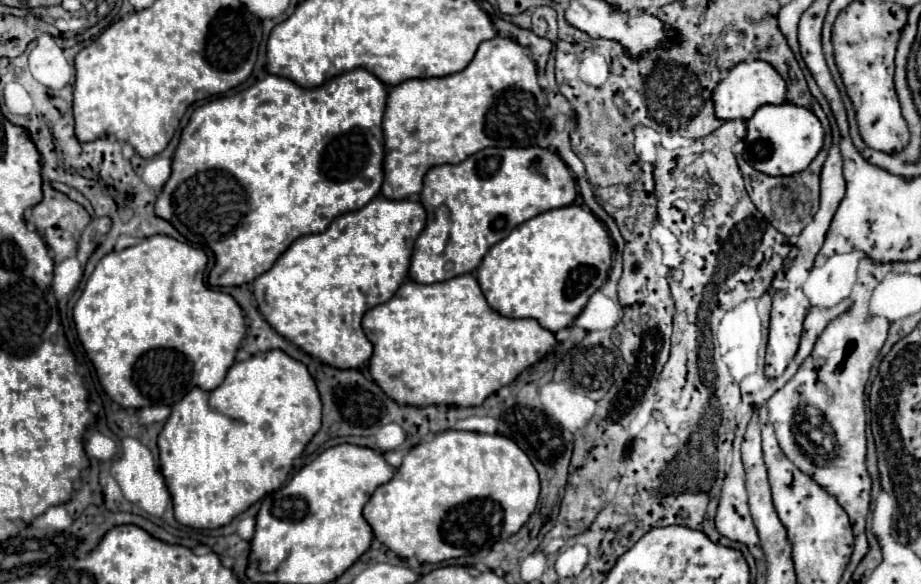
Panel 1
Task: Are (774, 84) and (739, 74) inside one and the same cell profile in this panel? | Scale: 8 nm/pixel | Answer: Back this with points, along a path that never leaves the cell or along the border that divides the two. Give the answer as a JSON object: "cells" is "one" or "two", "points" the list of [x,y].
{"cells":"one","points":[[762,85]]}

